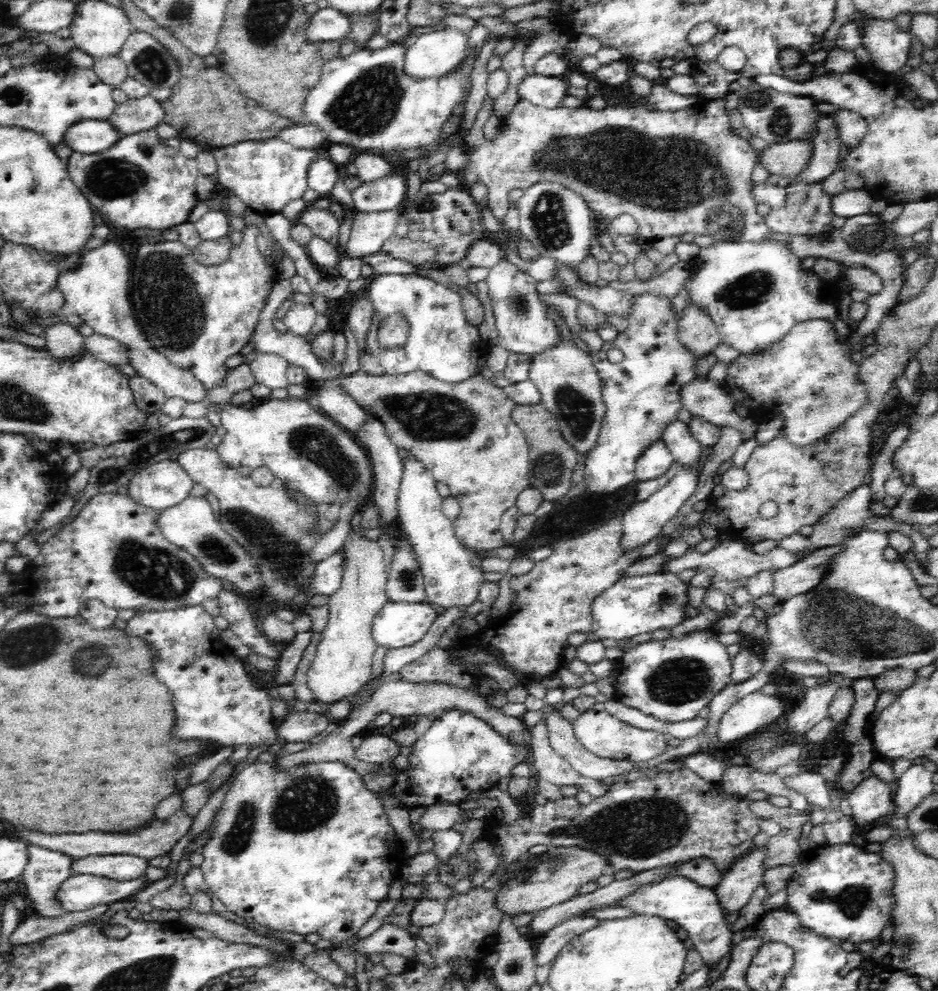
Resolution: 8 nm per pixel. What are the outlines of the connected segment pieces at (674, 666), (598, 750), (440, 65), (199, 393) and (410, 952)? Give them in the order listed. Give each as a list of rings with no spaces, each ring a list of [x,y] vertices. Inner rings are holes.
[[[716,629],[696,630],[683,638],[670,636],[660,642],[648,640],[631,648],[621,658],[622,669],[616,678],[616,692],[612,698],[666,722],[684,722],[698,717],[700,710],[708,706],[712,698],[730,685],[731,681],[733,659],[728,655],[727,647],[718,640],[717,634]]]
[[[597,701],[594,706],[580,713],[578,718],[573,720],[572,731],[574,731],[574,736],[582,743],[584,748],[600,758],[648,762],[648,760],[660,756],[669,749],[668,740],[664,734],[654,732],[654,730],[640,730],[636,726],[630,726],[630,724],[620,721],[614,715],[610,715],[606,711],[604,703]]]
[[[454,27],[421,34],[406,48],[403,70],[412,79],[448,75],[466,56],[468,34]]]
[[[118,238],[112,241],[106,240],[102,246],[86,252],[85,255],[79,255],[78,264],[74,268],[70,268],[58,279],[58,288],[61,289],[66,302],[66,304],[64,303],[62,314],[78,314],[90,328],[93,328],[94,334],[117,340],[125,348],[127,362],[133,366],[135,372],[147,378],[158,388],[162,388],[167,398],[182,398],[186,400],[186,403],[204,402],[208,389],[198,382],[198,379],[194,378],[191,371],[182,370],[182,368],[174,366],[170,360],[160,354],[146,338],[141,324],[137,321],[131,300],[128,300],[128,280],[131,280],[128,276],[131,276],[131,262],[132,257],[126,255],[124,248],[118,244]]]
[[[385,922],[370,936],[358,939],[351,946],[351,951],[360,954],[399,954],[408,958],[410,962],[416,962],[418,949],[416,949],[415,937],[412,937],[406,929]]]

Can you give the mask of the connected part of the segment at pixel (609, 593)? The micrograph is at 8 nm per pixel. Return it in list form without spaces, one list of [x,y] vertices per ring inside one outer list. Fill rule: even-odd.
[[[670,572],[622,577],[594,600],[592,632],[599,640],[612,638],[618,641],[666,627],[674,628],[690,618],[684,611],[688,604],[687,588],[678,575]]]

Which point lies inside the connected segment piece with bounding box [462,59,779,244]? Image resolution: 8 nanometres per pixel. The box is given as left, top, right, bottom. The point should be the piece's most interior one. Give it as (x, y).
(685, 171)

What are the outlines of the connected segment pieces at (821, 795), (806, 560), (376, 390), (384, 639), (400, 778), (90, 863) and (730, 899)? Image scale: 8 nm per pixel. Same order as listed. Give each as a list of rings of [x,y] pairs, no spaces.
[[[815,768],[806,769],[803,773],[782,778],[782,781],[786,783],[786,787],[804,794],[807,801],[813,804],[815,808],[822,808],[825,812],[832,808],[832,799],[830,799],[826,781]]]
[[[841,544],[818,548],[792,566],[773,571],[774,592],[770,595],[784,602],[798,593],[811,592],[823,576],[829,558],[840,549]]]
[[[357,371],[351,374],[349,377],[345,377],[342,381],[344,391],[348,393],[348,397],[352,397],[356,404],[359,404],[367,412],[371,412],[374,416],[377,416],[384,424],[387,435],[390,437],[392,444],[400,450],[408,450],[412,452],[413,456],[416,456],[422,464],[425,465],[436,482],[443,482],[449,487],[450,494],[461,501],[461,515],[458,516],[454,523],[454,534],[458,537],[458,540],[462,541],[464,546],[467,546],[472,551],[482,552],[482,550],[496,550],[504,546],[504,537],[500,533],[501,516],[510,508],[514,506],[517,501],[519,492],[522,489],[528,488],[529,474],[530,474],[530,451],[526,437],[519,430],[518,426],[515,426],[514,419],[511,418],[511,412],[514,410],[516,402],[513,402],[500,387],[496,387],[490,380],[484,378],[479,372],[468,377],[466,380],[456,381],[454,383],[448,383],[446,381],[435,379],[434,377],[427,375],[424,371],[412,371],[405,375],[389,375],[384,373],[380,376],[374,376],[372,374],[365,373],[364,371]]]
[[[423,599],[414,603],[389,601],[374,618],[371,635],[377,646],[389,650],[412,646],[428,633],[438,616]]]
[[[448,710],[444,712],[438,720],[430,724],[430,729],[414,742],[410,756],[408,756],[409,765],[392,766],[395,770],[389,774],[382,772],[372,772],[362,776],[366,788],[371,790],[375,795],[380,794],[382,790],[391,792],[398,799],[402,808],[416,808],[421,806],[428,808],[436,802],[449,802],[450,804],[459,805],[470,792],[474,790],[485,791],[498,784],[500,778],[508,776],[510,770],[521,762],[531,760],[528,741],[515,741],[513,738],[502,737],[502,734],[492,729],[480,717],[470,713],[463,713],[461,710]]]
[[[105,854],[85,856],[75,859],[71,871],[75,875],[110,877],[114,880],[134,880],[140,877],[150,866],[148,858],[131,854]]]
[[[766,845],[754,846],[723,874],[722,881],[715,888],[715,894],[718,895],[718,904],[725,914],[740,910],[750,900],[756,887],[763,883],[767,872],[764,858]]]

